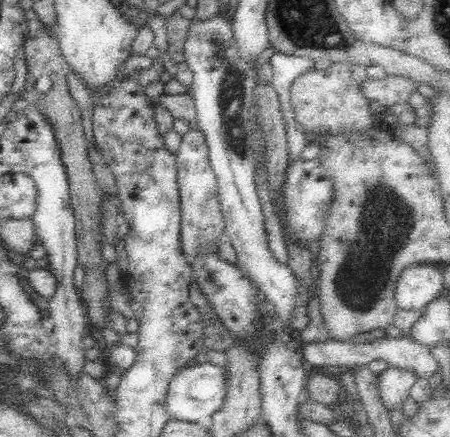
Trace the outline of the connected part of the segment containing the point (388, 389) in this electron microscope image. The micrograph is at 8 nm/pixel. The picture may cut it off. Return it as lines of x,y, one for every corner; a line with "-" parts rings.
388,367
386,371
377,375
377,379
382,403
387,410
392,411
393,407
402,409
402,401
409,395
409,390
417,378
412,372

